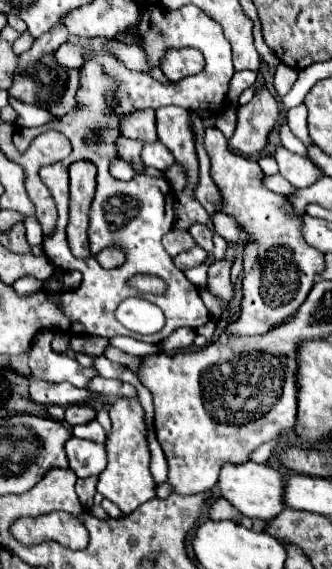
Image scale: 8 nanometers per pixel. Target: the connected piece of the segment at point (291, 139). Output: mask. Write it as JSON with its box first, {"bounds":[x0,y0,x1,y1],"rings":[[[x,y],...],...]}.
{"bounds":[280,120,310,159],"rings":[[[284,120],[282,122],[282,126],[280,126],[280,140],[284,147],[286,147],[288,150],[290,150],[293,153],[299,154],[303,157],[306,157],[310,159],[307,149],[300,140],[298,140],[292,132],[290,132],[290,128],[288,128],[288,122]]]}

